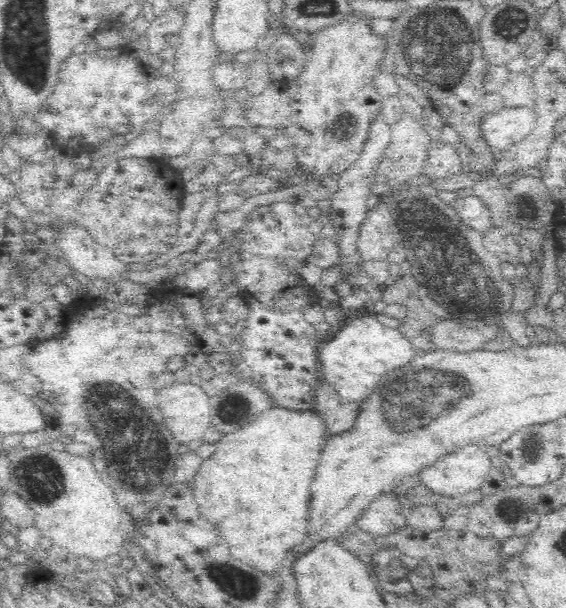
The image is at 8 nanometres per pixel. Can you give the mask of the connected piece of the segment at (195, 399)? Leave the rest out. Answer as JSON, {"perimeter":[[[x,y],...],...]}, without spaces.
{"perimeter":[[[173,384],[159,392],[159,410],[165,426],[181,444],[203,438],[211,419],[210,397],[197,384]]]}

